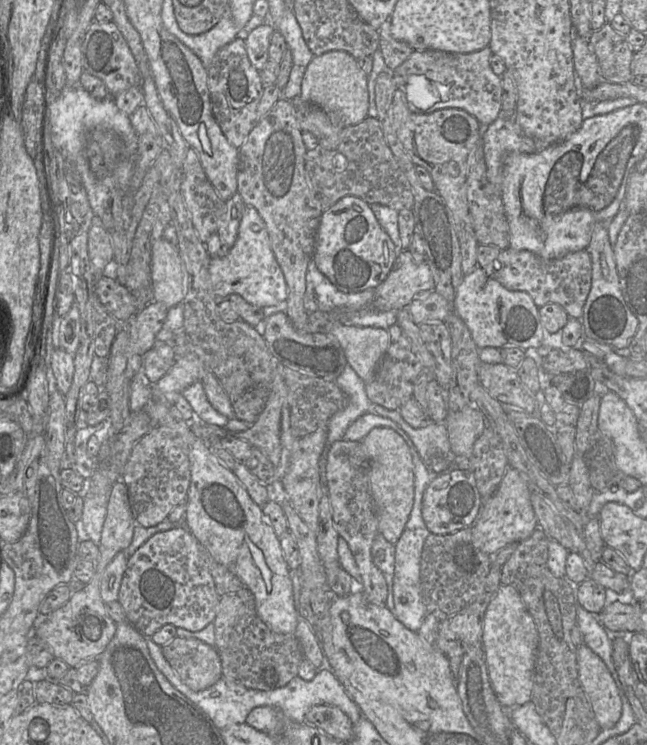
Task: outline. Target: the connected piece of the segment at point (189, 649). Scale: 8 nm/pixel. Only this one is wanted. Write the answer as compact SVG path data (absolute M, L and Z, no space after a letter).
M176 636L162 652L181 681L195 692L213 686L222 678L219 651L195 638Z

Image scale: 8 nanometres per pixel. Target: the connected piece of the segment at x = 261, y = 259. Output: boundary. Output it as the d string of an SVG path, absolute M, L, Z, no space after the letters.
M246 205L243 212L234 246L226 256L211 258L209 273L216 297L227 298L230 294L239 294L251 305L265 308L278 305L288 296L285 277L271 248L266 224L251 206Z

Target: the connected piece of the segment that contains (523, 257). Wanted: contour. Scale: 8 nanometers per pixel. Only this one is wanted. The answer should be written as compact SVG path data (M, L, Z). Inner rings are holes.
M510 247L501 250L500 263L493 279L511 291L524 291L537 307L549 303L559 304L571 318L581 319L583 309L591 289L591 258L586 249L570 252L560 258L544 259L528 250L515 250Z

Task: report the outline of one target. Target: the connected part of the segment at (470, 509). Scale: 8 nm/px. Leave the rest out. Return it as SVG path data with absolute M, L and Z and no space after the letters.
M469 468L452 469L437 475L425 489L422 498L422 517L430 533L445 535L471 527L479 514L482 498Z

